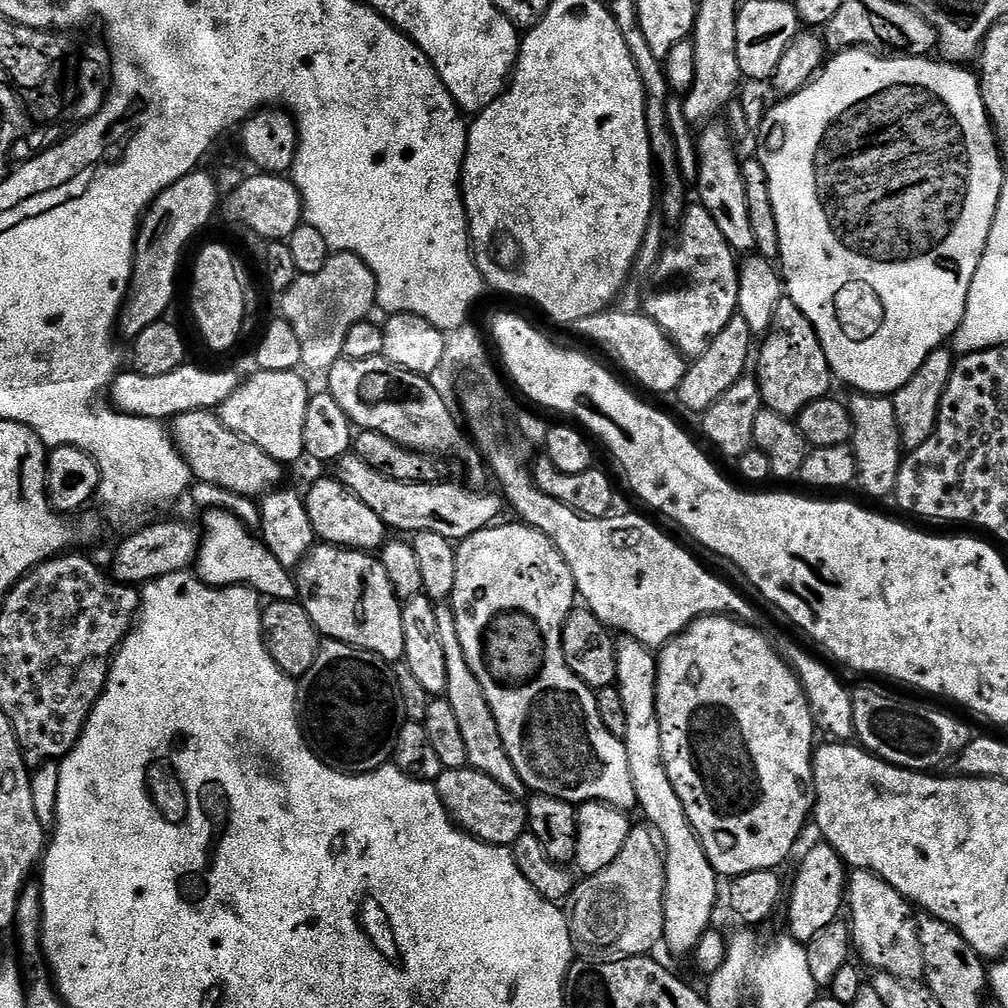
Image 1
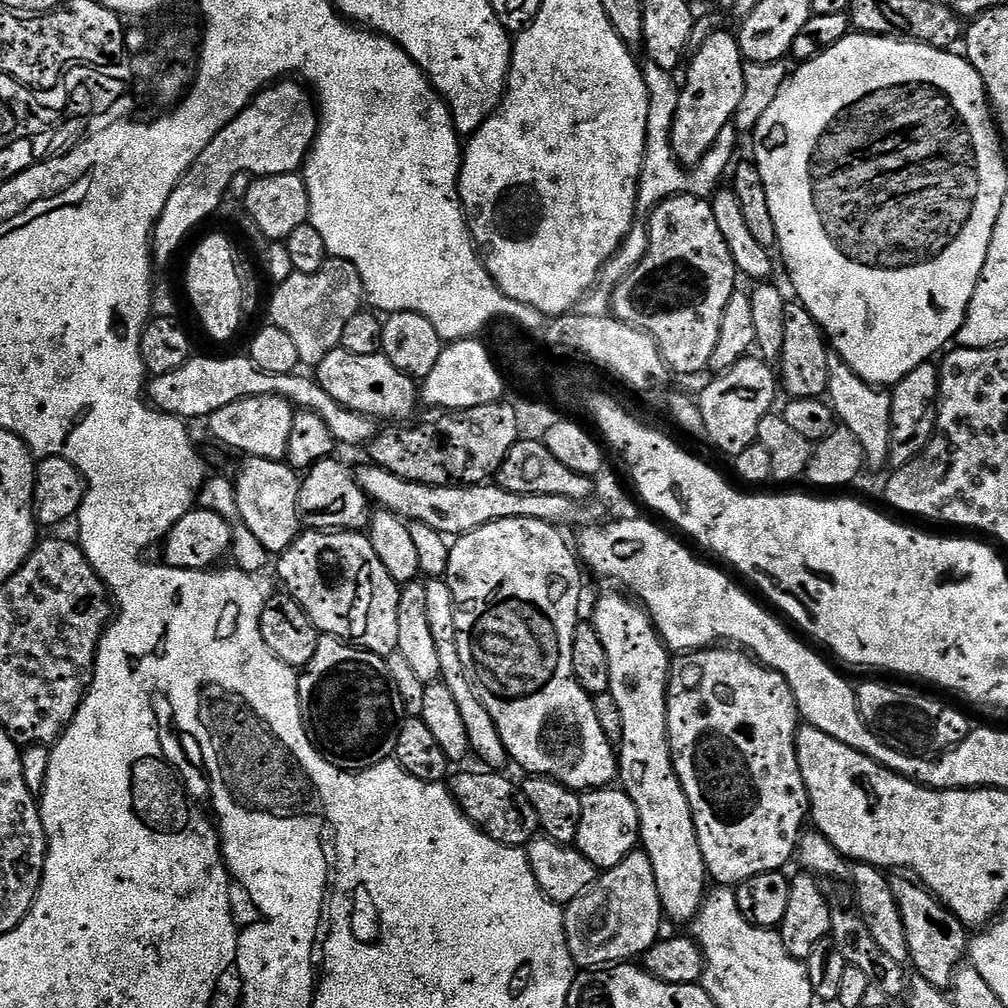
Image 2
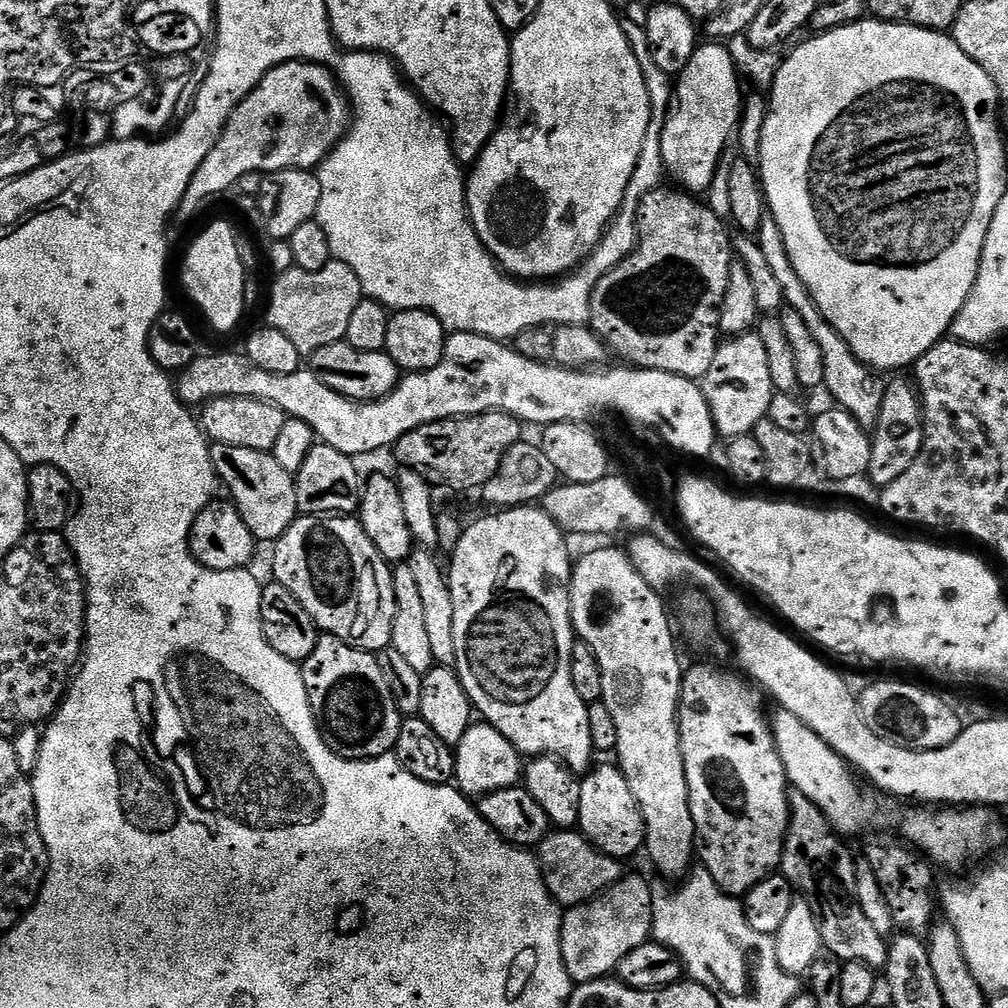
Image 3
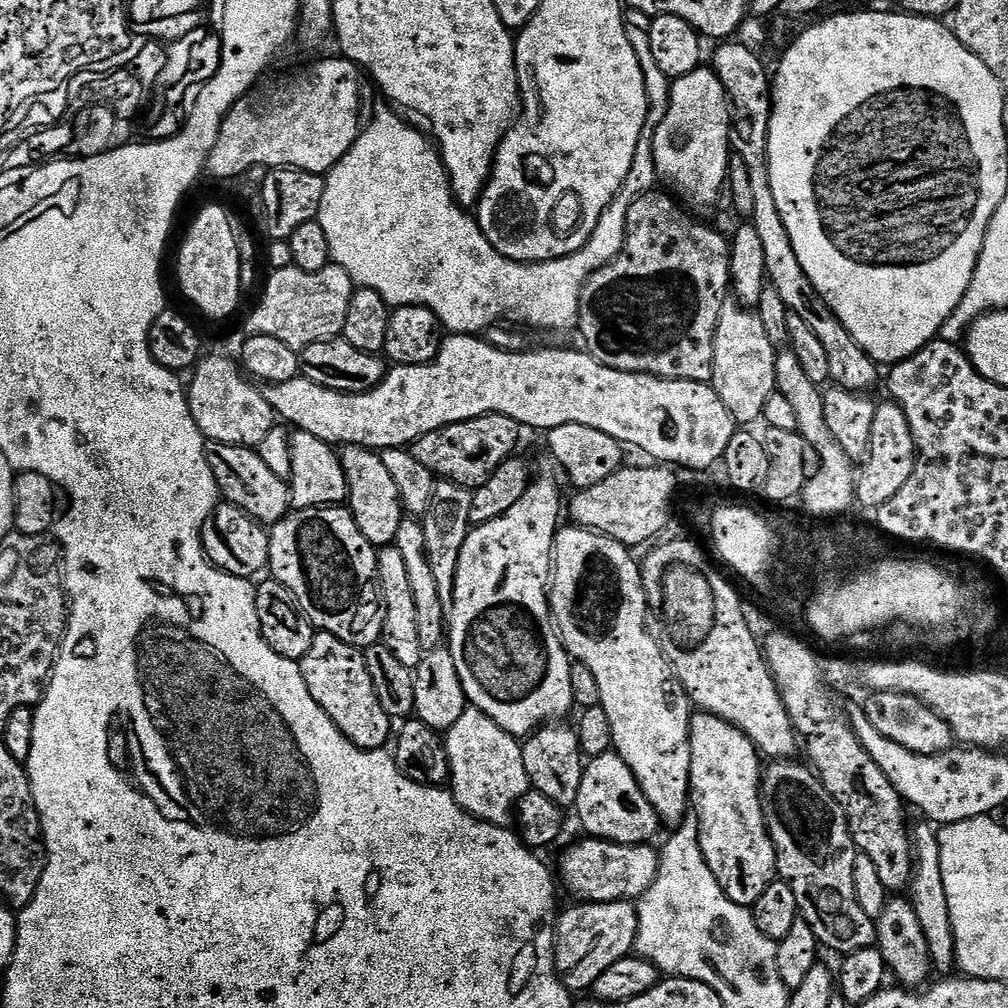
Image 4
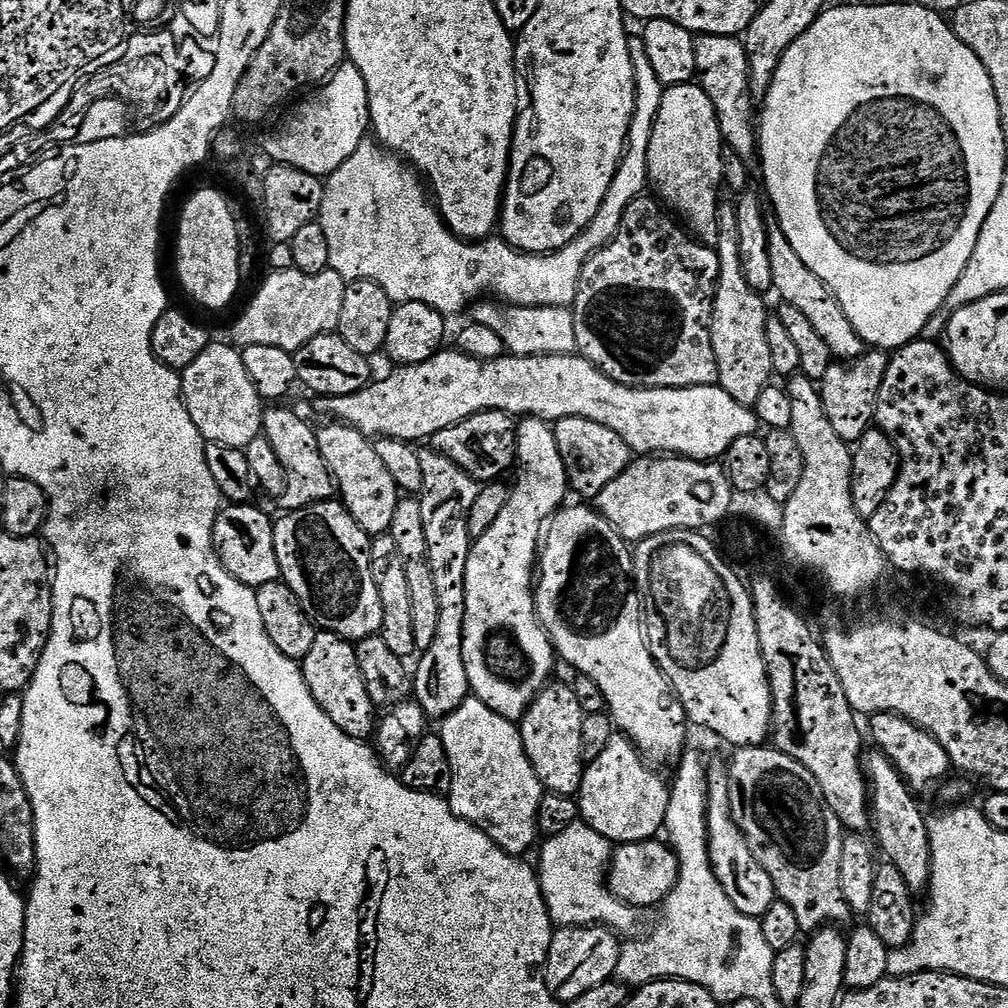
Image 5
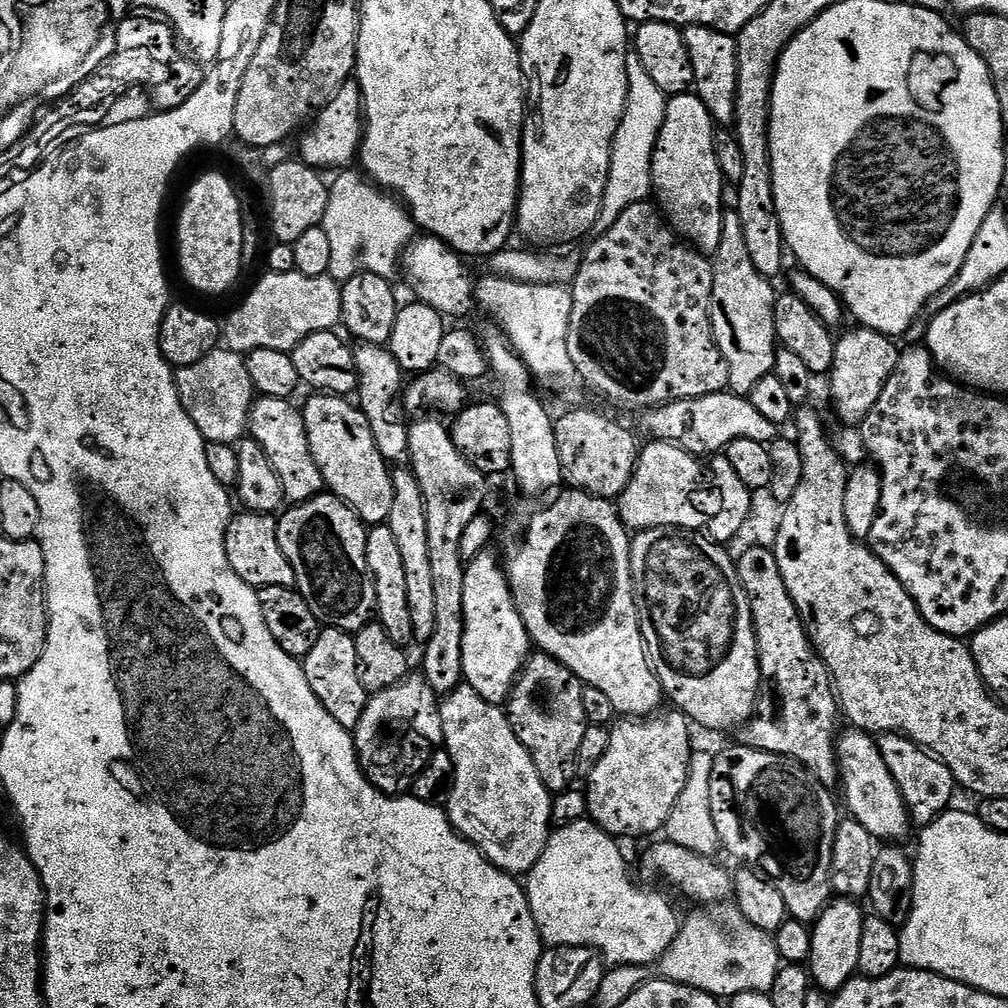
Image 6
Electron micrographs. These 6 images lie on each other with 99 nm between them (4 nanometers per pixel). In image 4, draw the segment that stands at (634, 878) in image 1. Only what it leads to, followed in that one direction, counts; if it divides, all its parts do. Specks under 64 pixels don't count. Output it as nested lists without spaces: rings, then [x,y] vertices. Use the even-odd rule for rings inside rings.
[[[631,900],[618,902],[602,902],[589,904],[580,902],[577,908],[568,908],[559,913],[556,922],[556,935],[554,937],[554,955],[556,957],[556,977],[564,983],[565,988],[573,994],[587,993],[592,983],[606,971],[606,966],[614,966],[622,958],[633,955],[638,934],[638,914],[636,904]]]

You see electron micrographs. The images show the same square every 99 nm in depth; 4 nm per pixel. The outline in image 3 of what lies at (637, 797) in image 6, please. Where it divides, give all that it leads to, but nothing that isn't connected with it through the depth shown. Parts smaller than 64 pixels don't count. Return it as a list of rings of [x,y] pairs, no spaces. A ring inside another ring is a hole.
[[[608,764],[602,765],[601,768],[593,767],[580,780],[580,823],[578,828],[598,851],[604,852],[608,856],[615,856],[621,862],[627,861],[627,856],[632,856],[636,851],[644,848],[642,810],[634,798],[634,794],[630,794],[630,786],[624,775],[620,773],[619,767],[612,765],[611,768]]]

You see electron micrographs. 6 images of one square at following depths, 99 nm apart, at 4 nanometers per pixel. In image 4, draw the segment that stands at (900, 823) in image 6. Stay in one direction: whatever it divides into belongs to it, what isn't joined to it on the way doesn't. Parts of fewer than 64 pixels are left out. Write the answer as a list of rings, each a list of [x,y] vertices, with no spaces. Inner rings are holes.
[[[920,822],[910,832],[914,859],[912,861],[912,881],[908,884],[906,895],[918,914],[922,934],[926,934],[926,946],[930,946],[932,967],[937,973],[948,974],[956,962],[956,943],[950,922],[950,902],[946,902],[946,882],[942,882],[942,850],[937,829],[931,823]]]

